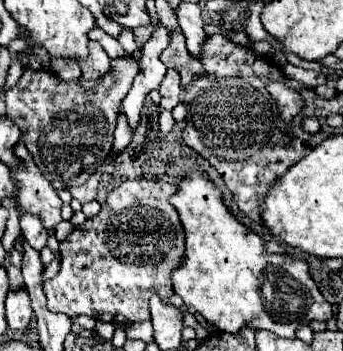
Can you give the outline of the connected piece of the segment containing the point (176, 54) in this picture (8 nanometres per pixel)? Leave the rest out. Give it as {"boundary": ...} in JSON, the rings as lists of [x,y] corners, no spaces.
{"boundary":[[[171,44],[169,48],[165,48],[161,52],[161,60],[167,68],[173,68],[181,74],[181,84],[187,86],[193,78],[193,74],[199,74],[201,72],[201,66],[195,58],[191,58],[191,64],[189,64],[189,50],[185,44]]]}

